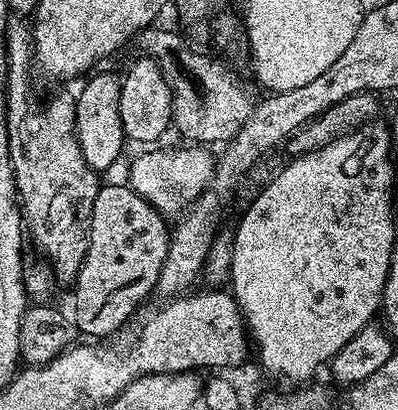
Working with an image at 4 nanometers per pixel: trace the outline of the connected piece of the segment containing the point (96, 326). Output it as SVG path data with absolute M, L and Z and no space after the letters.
M128 184L98 188L89 220L89 242L73 289L72 320L78 334L104 339L116 333L142 308L145 296L157 288L159 271L169 250L170 226Z

